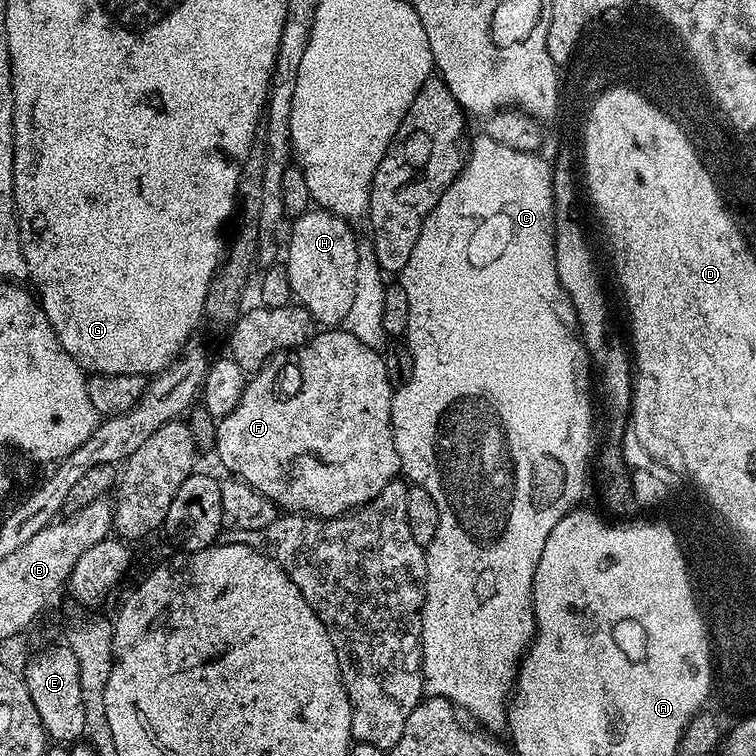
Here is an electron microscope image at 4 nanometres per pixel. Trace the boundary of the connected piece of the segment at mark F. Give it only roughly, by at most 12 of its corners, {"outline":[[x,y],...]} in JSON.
{"outline":[[346,331],[217,423],[228,474],[345,516],[401,475],[383,355]]}

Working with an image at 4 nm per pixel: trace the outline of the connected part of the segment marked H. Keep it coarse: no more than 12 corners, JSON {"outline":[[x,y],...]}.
{"outline":[[341,216],[295,217],[293,297],[320,326],[354,301],[358,255]]}

